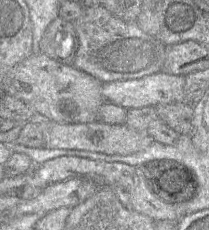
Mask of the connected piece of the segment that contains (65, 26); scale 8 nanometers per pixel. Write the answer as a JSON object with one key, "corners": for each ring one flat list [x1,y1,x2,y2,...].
{"corners":[[59,16,45,29,39,43,42,54,62,64,73,64,77,49,78,37,71,21]]}

